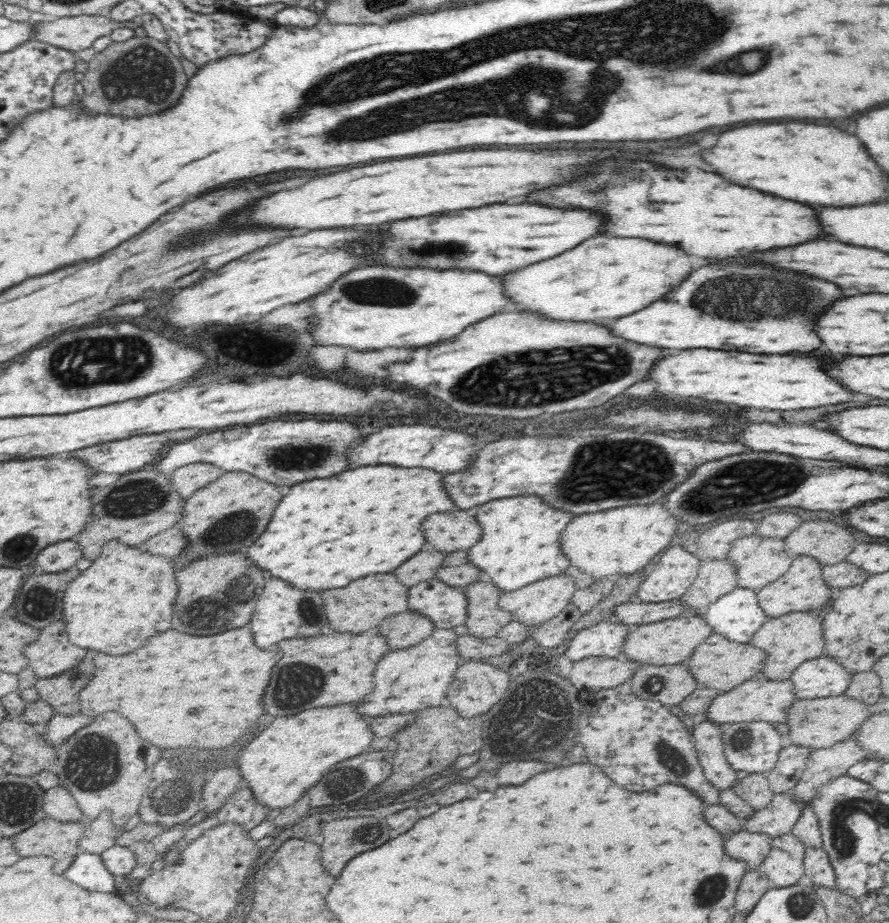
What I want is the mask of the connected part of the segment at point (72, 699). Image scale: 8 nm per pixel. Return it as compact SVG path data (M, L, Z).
M90 650L88 658L78 662L74 668L48 678L37 678L35 687L39 692L39 700L52 706L55 714L76 714L81 712L79 692L94 676L94 656Z

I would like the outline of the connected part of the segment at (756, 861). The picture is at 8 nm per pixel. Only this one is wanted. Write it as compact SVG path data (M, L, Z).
M742 829L726 840L726 850L732 858L747 862L751 870L756 870L772 850L772 836Z

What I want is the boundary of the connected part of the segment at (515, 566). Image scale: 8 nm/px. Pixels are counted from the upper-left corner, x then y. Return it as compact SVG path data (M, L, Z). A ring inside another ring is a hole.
M538 496L492 500L478 512L478 522L484 536L474 548L470 548L470 562L482 568L486 576L504 592L518 590L542 578L558 576L570 566L558 538L572 520L574 516L570 512L552 508Z

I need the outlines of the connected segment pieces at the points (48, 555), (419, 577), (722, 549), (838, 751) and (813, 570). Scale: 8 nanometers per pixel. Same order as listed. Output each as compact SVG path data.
M64 540L40 552L36 562L44 568L44 573L58 573L72 568L80 558L82 558L80 544L72 540Z
M426 544L422 548L422 552L412 556L410 560L406 560L406 564L402 564L396 570L396 576L406 586L414 586L414 584L427 581L428 579L434 579L437 570L444 562L444 558L446 558L444 552L436 552L436 548Z
M728 520L722 524L712 524L710 530L706 530L702 536L699 536L697 557L702 561L704 559L723 560L732 550L732 543L739 538L750 535L756 535L760 522L752 520Z
M856 738L842 741L832 748L815 749L807 760L807 767L797 786L791 791L801 804L809 802L814 792L838 776L846 775L850 766L872 756L866 756Z
M795 556L790 570L757 591L760 608L771 617L779 617L790 612L808 612L815 608L822 608L830 602L834 586L826 584L822 574L822 564L812 556Z

